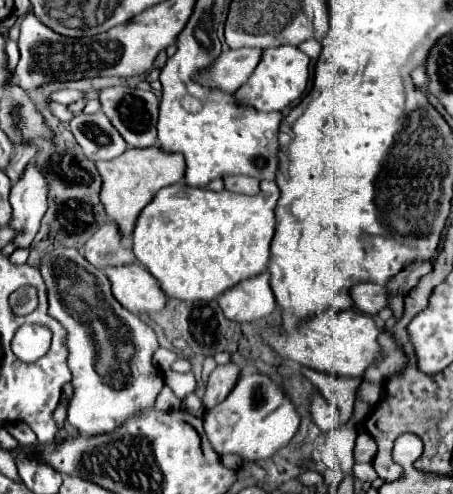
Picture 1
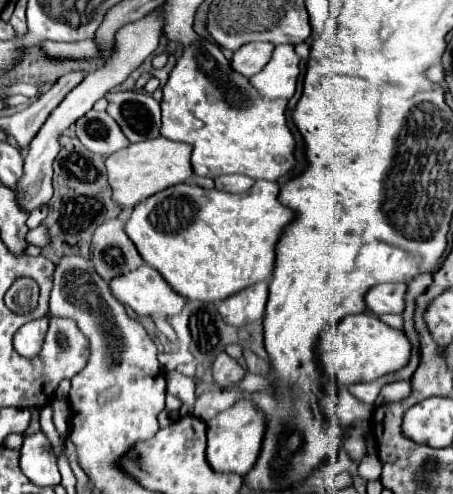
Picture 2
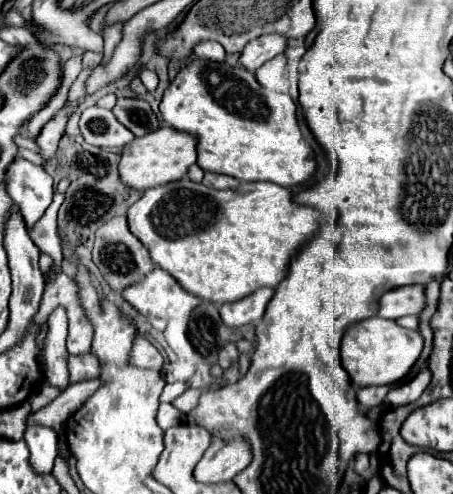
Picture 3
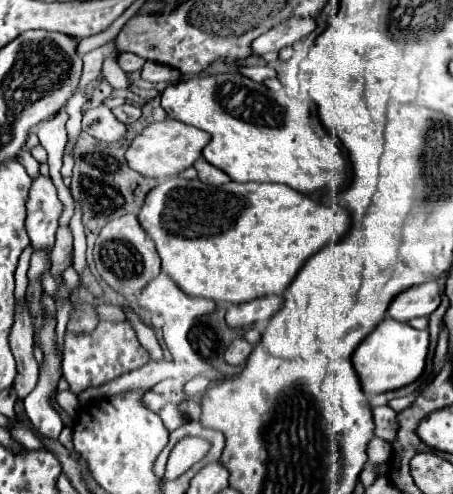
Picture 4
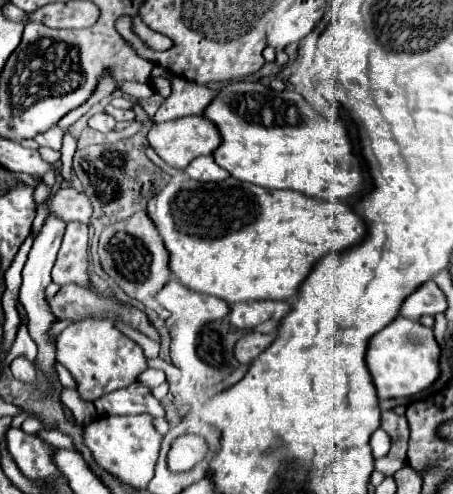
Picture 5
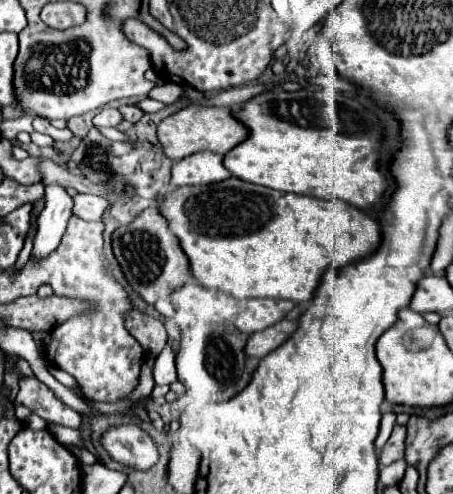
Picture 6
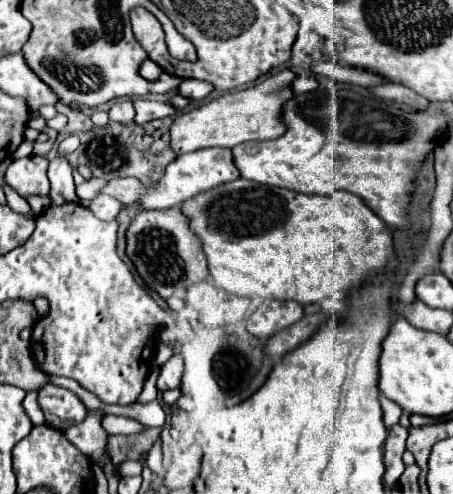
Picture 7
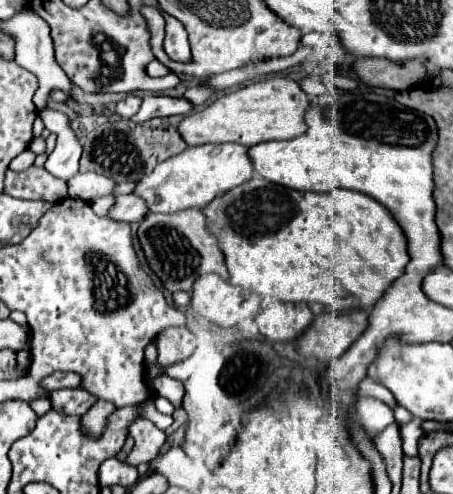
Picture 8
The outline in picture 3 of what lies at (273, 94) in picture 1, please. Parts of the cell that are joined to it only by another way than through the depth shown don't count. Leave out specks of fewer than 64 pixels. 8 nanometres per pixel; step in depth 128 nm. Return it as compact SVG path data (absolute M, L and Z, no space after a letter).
M278 54L272 60L268 60L266 64L262 64L256 70L256 80L268 90L288 92L288 84L286 84L286 56Z

